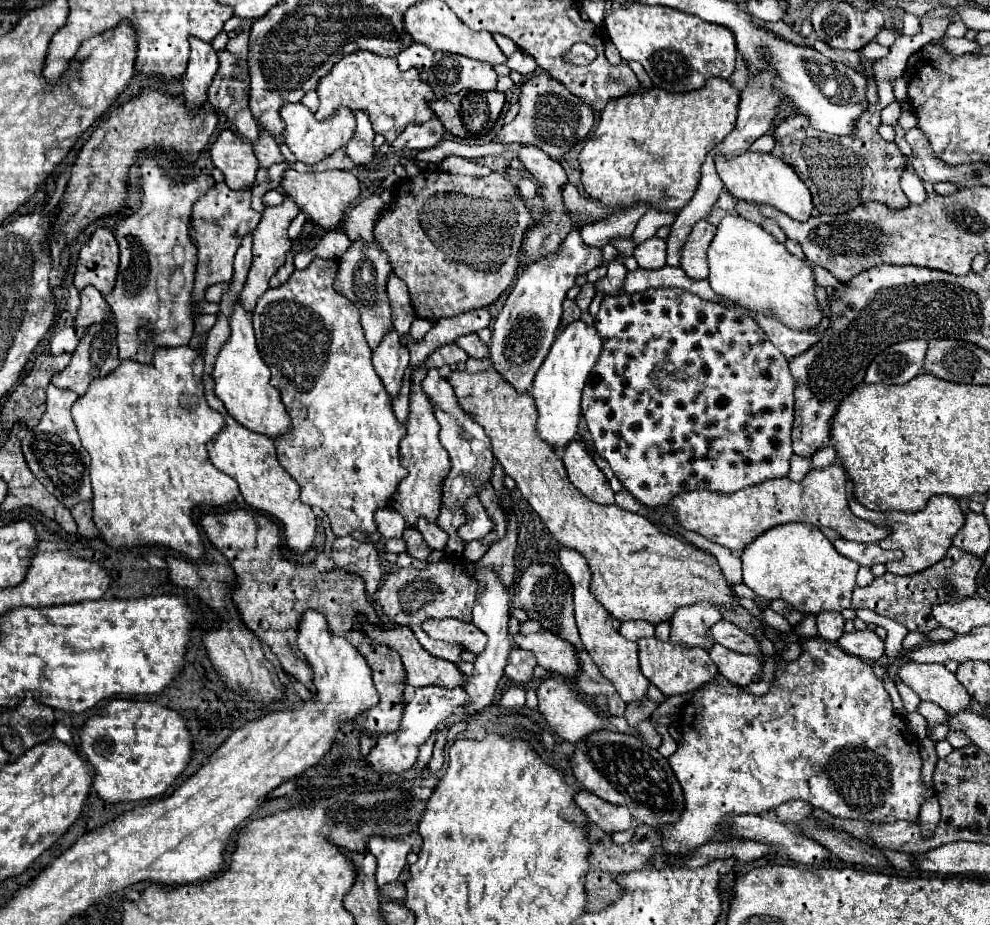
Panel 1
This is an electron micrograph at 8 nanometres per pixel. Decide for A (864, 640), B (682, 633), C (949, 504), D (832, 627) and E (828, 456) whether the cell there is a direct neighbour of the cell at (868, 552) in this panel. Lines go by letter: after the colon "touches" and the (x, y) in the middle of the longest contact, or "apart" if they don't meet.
A: apart
B: apart
C: touches (891, 549)
D: apart
E: apart

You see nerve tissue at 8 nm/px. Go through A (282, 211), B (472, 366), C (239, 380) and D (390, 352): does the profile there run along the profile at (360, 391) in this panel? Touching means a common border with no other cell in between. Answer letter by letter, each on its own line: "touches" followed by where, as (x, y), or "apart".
A: touches (258, 298)
B: apart
C: touches (270, 377)
D: touches (380, 378)

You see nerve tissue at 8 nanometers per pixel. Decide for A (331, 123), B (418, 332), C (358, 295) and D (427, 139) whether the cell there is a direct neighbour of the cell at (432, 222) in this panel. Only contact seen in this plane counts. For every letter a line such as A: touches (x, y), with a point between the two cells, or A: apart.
A: apart
B: touches (425, 318)
C: touches (385, 254)
D: apart

